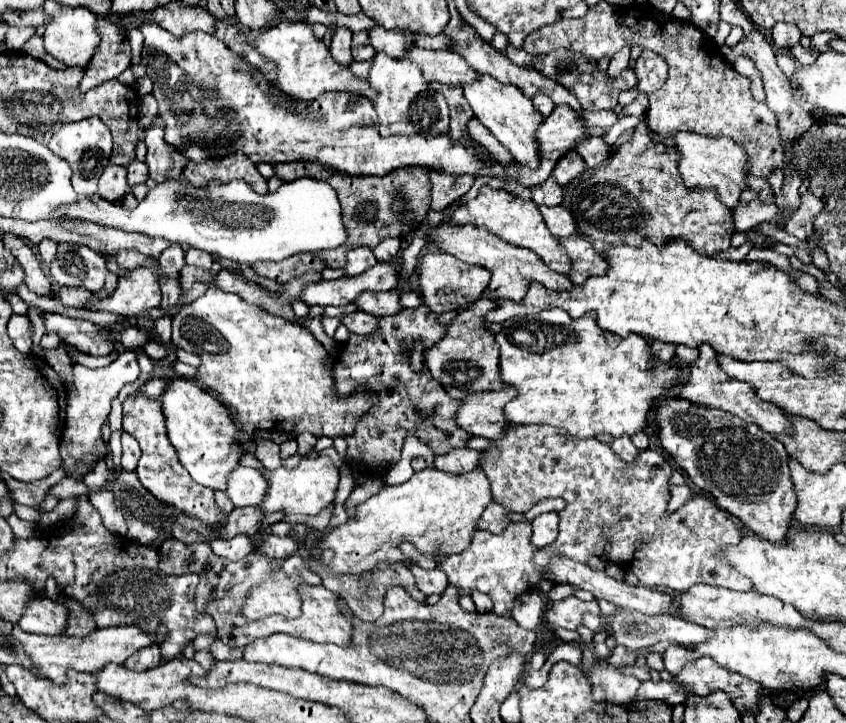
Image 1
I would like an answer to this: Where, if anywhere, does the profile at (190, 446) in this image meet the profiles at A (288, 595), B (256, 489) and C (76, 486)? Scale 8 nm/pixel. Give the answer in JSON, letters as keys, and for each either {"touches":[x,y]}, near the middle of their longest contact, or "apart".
{"A":"apart","B":{"touches":[227,476]},"C":"apart"}

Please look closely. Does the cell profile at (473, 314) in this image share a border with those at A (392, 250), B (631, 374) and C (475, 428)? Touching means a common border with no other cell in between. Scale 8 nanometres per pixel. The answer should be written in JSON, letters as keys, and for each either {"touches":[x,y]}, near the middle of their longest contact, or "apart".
{"A":"apart","B":{"touches":[498,360]},"C":{"touches":[485,391]}}

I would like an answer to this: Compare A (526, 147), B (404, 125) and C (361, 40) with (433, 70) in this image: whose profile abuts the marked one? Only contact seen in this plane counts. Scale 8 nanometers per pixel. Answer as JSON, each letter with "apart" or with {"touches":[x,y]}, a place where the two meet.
{"A":{"touches":[470,81]},"B":{"touches":[417,67]},"C":"apart"}

